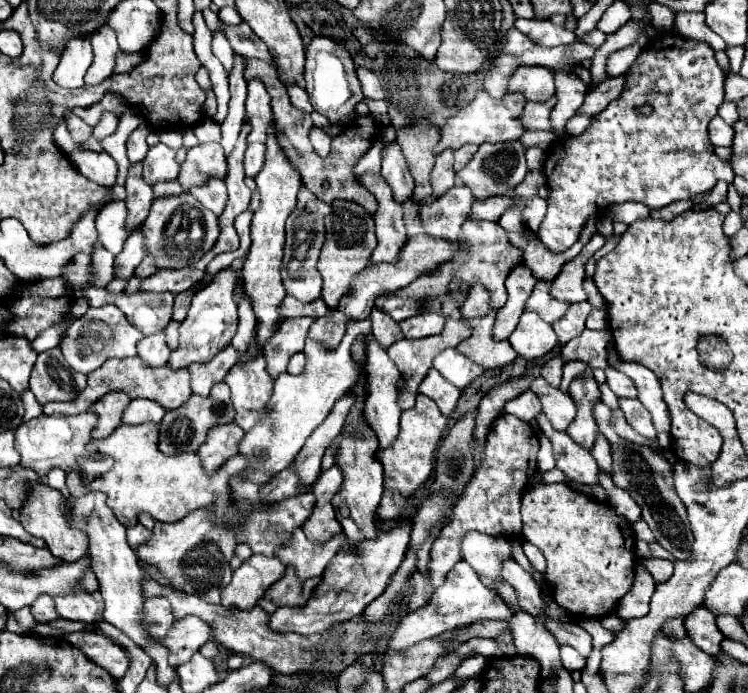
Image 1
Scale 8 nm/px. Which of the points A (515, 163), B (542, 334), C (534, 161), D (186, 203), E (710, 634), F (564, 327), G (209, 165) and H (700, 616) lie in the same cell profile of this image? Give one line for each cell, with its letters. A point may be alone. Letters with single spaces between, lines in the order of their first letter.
A
B
C
D
E H
F
G

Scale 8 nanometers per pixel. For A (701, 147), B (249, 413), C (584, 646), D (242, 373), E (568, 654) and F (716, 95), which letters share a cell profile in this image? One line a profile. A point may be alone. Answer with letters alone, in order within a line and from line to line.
A F
B D
C
E

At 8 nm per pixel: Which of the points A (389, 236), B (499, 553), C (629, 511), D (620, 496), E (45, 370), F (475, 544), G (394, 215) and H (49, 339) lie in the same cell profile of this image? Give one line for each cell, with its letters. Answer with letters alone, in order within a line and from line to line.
A G
B F
C D
E
H

